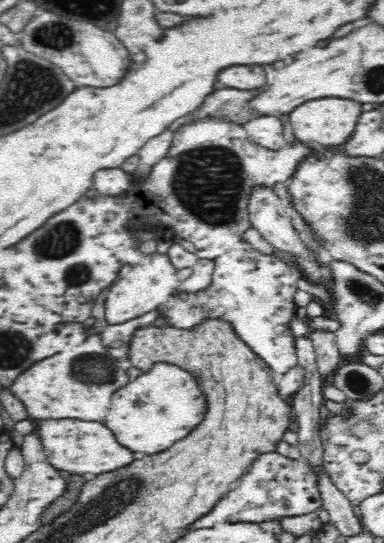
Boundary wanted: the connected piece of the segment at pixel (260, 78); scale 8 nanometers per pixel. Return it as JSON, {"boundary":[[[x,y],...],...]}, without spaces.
{"boundary":[[[240,65],[240,67],[230,67],[218,75],[216,89],[242,89],[242,91],[252,91],[266,85],[266,71],[258,65]]]}

